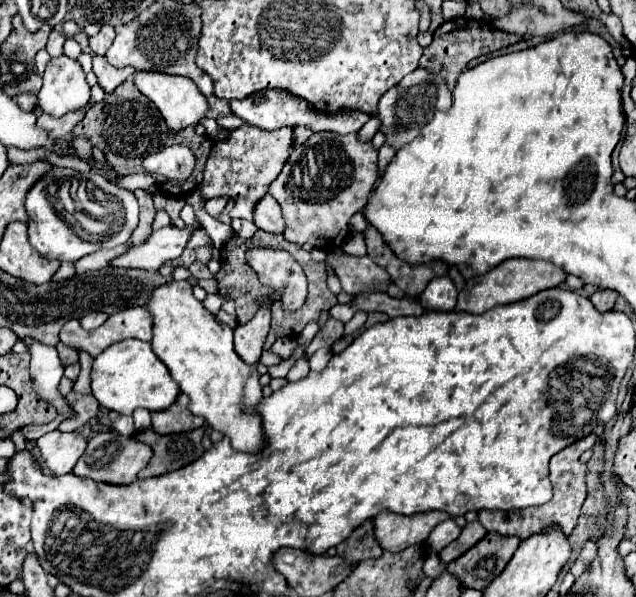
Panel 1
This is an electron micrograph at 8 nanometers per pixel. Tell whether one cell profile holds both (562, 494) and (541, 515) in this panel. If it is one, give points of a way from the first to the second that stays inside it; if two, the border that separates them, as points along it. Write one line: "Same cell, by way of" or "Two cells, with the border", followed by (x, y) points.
Same cell, by way of (554, 506)

